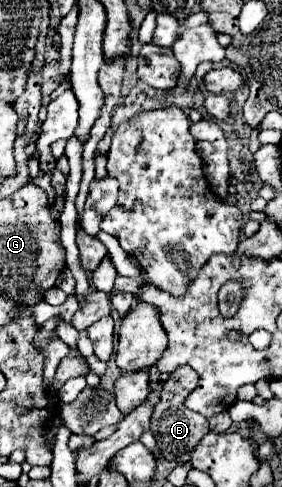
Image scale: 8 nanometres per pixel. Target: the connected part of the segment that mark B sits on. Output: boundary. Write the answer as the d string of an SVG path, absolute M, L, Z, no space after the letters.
M182 366L178 370L174 370L170 380L164 384L162 398L160 398L160 402L156 406L156 412L152 416L150 432L154 434L154 438L158 442L158 448L162 450L160 454L166 460L172 460L172 462L190 460L190 452L196 448L196 444L202 440L202 436L206 436L210 432L208 420L202 414L198 414L194 410L188 410L186 404L184 404L188 394L196 388L196 384L198 384L198 374L188 366Z

